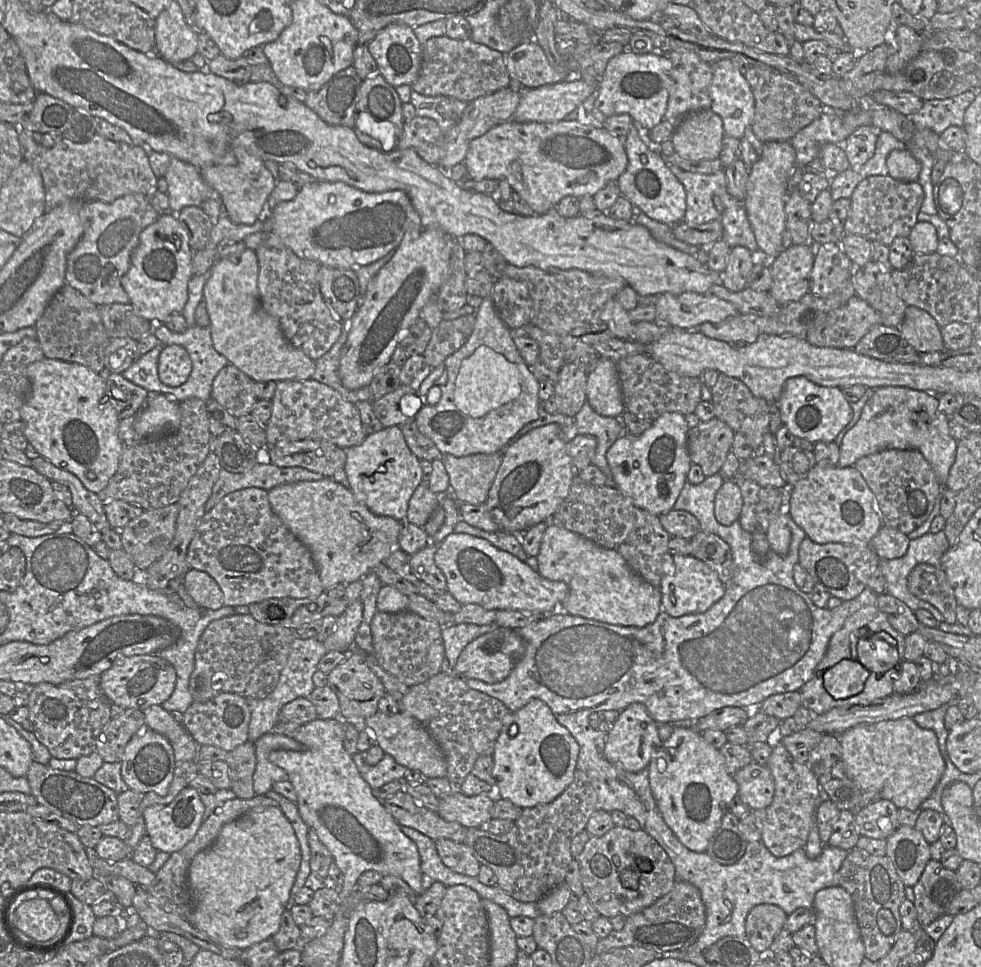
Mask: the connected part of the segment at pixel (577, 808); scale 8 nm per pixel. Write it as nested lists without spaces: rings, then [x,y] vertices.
[[[576,768],[573,781],[555,800],[523,808],[522,814],[507,833],[494,835],[485,828],[468,828],[463,843],[469,847],[481,865],[493,870],[497,885],[508,895],[521,902],[537,902],[556,885],[564,882],[568,866],[574,858],[570,850],[572,839],[585,829],[591,815],[598,810],[597,801],[597,793],[588,776]]]

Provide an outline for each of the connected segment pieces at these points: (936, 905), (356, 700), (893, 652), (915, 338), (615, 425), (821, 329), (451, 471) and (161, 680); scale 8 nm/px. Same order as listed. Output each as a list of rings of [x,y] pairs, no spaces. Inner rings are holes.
[[[931,859],[913,887],[918,924],[925,928],[945,914],[947,907],[962,890],[956,872]]]
[[[352,649],[347,653],[347,658],[327,676],[328,685],[338,697],[340,717],[344,721],[362,726],[366,718],[378,712],[378,702],[387,692],[380,679],[368,666],[366,654]]]
[[[884,631],[860,637],[856,652],[858,662],[872,672],[884,672],[904,660],[898,658],[896,640]]]
[[[907,306],[905,310],[905,316],[904,320],[900,326],[900,331],[903,336],[903,338],[906,340],[906,342],[913,346],[917,352],[920,354],[928,353],[928,352],[944,352],[944,353],[950,353],[945,351],[944,341],[942,339],[942,335],[940,332],[940,327],[937,324],[936,320],[926,311],[919,309],[914,306]]]
[[[586,401],[574,417],[574,432],[591,435],[597,439],[597,448],[592,463],[606,475],[606,486],[615,487],[612,471],[607,461],[607,451],[611,445],[625,434],[619,417],[606,417],[597,414]]]
[[[855,295],[845,305],[831,311],[821,325],[810,329],[806,339],[818,347],[854,349],[862,337],[879,324],[882,324],[880,314],[865,300]]]
[[[501,452],[464,457],[444,455],[443,463],[449,475],[450,493],[459,504],[485,503],[501,466],[502,457]]]
[[[155,654],[118,658],[111,668],[100,675],[102,691],[111,703],[142,712],[149,706],[161,705],[168,700],[174,692],[176,681],[174,667]]]

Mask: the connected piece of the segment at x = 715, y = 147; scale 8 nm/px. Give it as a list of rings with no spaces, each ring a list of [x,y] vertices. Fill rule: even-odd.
[[[711,109],[688,114],[675,128],[671,141],[681,157],[693,161],[720,157],[723,121]]]

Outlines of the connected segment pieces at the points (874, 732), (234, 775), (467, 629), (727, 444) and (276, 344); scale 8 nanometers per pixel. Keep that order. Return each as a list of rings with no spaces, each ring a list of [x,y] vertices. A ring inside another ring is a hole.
[[[913,718],[885,720],[856,725],[840,737],[841,760],[848,775],[861,791],[876,789],[881,798],[910,811],[921,810],[921,804],[935,790],[944,771],[945,761],[936,733],[920,727]]]
[[[247,741],[230,751],[225,762],[228,765],[231,790],[237,798],[251,799],[254,792],[253,776],[256,770],[255,743]]]
[[[496,623],[488,625],[450,624],[442,627],[442,639],[445,648],[445,658],[451,668],[454,668],[463,649],[479,636],[498,628]]]
[[[714,417],[689,429],[688,453],[706,477],[719,473],[727,455],[732,451],[735,432],[724,421]]]
[[[246,249],[236,263],[219,258],[214,263],[211,276],[204,285],[204,300],[209,314],[214,348],[255,382],[310,379],[316,371],[316,361],[294,347],[284,336],[278,319],[261,306],[258,272],[258,259],[254,250]]]

